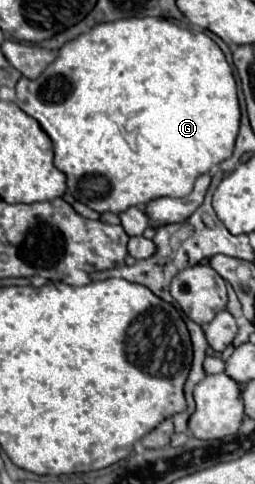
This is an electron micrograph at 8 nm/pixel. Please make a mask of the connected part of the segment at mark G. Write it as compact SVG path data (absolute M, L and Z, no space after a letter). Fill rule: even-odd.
M131 17L131 19L119 19L119 21L111 21L111 23L99 23L95 25L89 33L83 33L79 37L75 37L73 41L65 43L59 49L57 59L33 81L29 81L27 77L21 77L17 83L17 105L31 115L33 119L37 119L37 123L41 125L41 129L49 135L49 139L53 141L53 151L55 151L55 167L59 171L63 171L67 175L67 189L69 193L83 205L105 213L123 213L129 207L135 205L147 205L153 199L159 197L187 197L193 189L193 183L199 175L209 173L209 169L217 163L217 149L223 149L223 161L231 157L233 153L233 145L235 145L235 137L239 131L239 99L237 99L237 87L235 87L235 79L233 79L233 71L231 65L227 63L223 51L217 47L217 43L203 31L187 27L181 23L173 23L161 17Z

